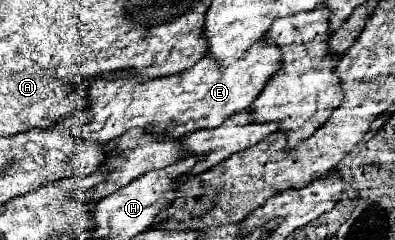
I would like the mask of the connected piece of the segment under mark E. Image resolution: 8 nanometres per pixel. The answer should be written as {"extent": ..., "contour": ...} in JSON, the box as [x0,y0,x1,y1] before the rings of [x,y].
{"extent":[71,41,283,141],"contour":[[[259,41],[251,47],[251,51],[247,51],[243,55],[243,59],[231,63],[231,65],[223,65],[219,67],[215,63],[215,59],[205,57],[199,63],[195,63],[191,69],[185,69],[181,73],[175,75],[167,75],[167,77],[125,77],[125,79],[113,79],[113,81],[105,81],[105,79],[97,79],[91,83],[89,89],[89,113],[93,117],[91,123],[81,125],[81,127],[73,127],[71,133],[75,137],[79,137],[81,141],[111,141],[119,135],[123,135],[125,131],[133,129],[133,127],[147,127],[151,125],[153,129],[167,129],[167,133],[171,133],[171,137],[181,137],[183,129],[187,129],[189,133],[193,133],[199,127],[215,127],[219,123],[223,123],[231,113],[249,107],[257,95],[263,91],[263,87],[267,85],[267,81],[277,73],[277,69],[283,65],[281,59],[281,49],[275,41]]]}

